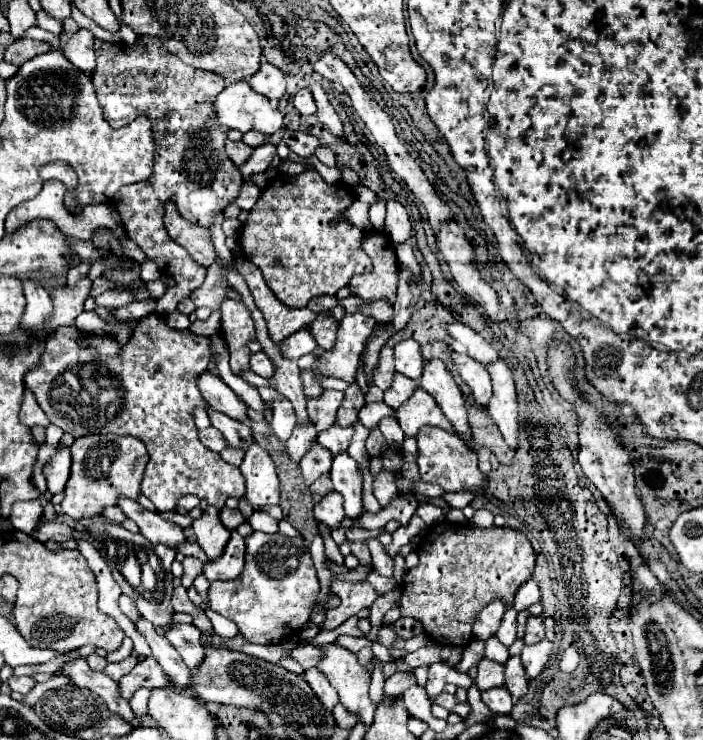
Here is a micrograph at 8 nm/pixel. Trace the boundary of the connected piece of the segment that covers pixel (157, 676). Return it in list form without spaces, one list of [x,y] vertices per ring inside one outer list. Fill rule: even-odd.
[[[146,657],[144,661],[136,665],[136,669],[132,669],[128,675],[120,679],[120,695],[126,701],[130,701],[134,691],[140,687],[164,689],[164,687],[174,687],[174,685],[172,681],[168,681],[168,677],[164,677],[164,671],[160,669],[158,661],[152,657]]]

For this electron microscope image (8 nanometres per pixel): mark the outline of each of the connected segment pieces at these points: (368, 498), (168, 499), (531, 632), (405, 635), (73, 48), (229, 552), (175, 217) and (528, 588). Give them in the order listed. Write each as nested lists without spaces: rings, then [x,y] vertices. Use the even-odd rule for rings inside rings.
[[[368,463],[363,471],[362,502],[366,511],[370,511],[370,513],[378,513],[378,511],[382,509],[382,505],[376,501],[376,497],[374,497],[374,493],[372,493],[372,481],[374,481],[374,475],[370,473],[370,463]]]
[[[150,313],[138,321],[132,339],[116,357],[100,355],[92,347],[80,349],[76,337],[74,327],[58,329],[46,343],[42,367],[26,375],[26,387],[34,393],[50,423],[72,437],[94,433],[140,437],[150,453],[142,493],[160,513],[172,511],[184,495],[198,495],[198,499],[204,499],[208,505],[222,509],[228,497],[240,499],[246,493],[240,469],[206,449],[194,425],[192,409],[206,405],[196,387],[196,377],[204,373],[210,363],[206,337],[168,329],[164,317],[158,313]],[[64,373],[78,377],[82,385],[80,391],[74,391],[70,383],[64,381]]]
[[[528,615],[528,621],[526,621],[526,633],[524,633],[524,643],[526,645],[532,645],[532,643],[538,643],[544,639],[544,623],[542,623],[542,617],[534,617],[534,615]]]
[[[400,617],[392,627],[398,633],[398,637],[402,637],[402,639],[412,639],[412,637],[424,633],[424,627],[414,617]]]
[[[80,29],[74,33],[68,43],[62,47],[62,55],[82,73],[92,75],[96,67],[96,57],[94,57],[94,35],[88,29]]]
[[[232,531],[232,537],[224,549],[224,555],[216,561],[210,561],[204,565],[204,577],[208,581],[232,581],[236,579],[242,569],[244,569],[244,553],[246,553],[246,545],[244,545],[244,537],[238,531]]]
[[[166,203],[166,207],[164,207],[164,227],[166,227],[168,235],[174,241],[178,241],[200,267],[208,269],[212,265],[214,245],[212,245],[208,229],[186,221],[178,213],[176,205],[172,205],[172,203]]]
[[[528,579],[524,585],[520,585],[520,589],[514,595],[514,609],[524,611],[532,603],[540,603],[540,589],[534,579]]]

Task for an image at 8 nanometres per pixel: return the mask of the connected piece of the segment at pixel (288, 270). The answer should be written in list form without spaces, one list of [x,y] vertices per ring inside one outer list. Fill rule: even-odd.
[[[304,171],[304,173],[300,173],[300,175],[282,175],[282,177],[278,177],[276,183],[272,183],[268,189],[262,191],[260,199],[258,199],[256,205],[250,209],[248,219],[244,221],[242,233],[240,233],[242,253],[244,253],[244,257],[246,257],[248,261],[252,261],[256,267],[260,267],[260,271],[264,273],[264,279],[266,279],[268,287],[274,291],[274,295],[276,295],[284,305],[288,305],[288,307],[306,307],[306,303],[308,303],[310,299],[318,297],[318,295],[336,295],[338,289],[342,289],[342,287],[348,285],[348,281],[350,281],[352,275],[356,275],[356,273],[370,273],[370,271],[372,271],[372,261],[370,261],[370,257],[364,253],[364,249],[360,249],[362,239],[364,239],[364,231],[360,231],[358,227],[354,227],[352,223],[348,223],[348,219],[342,217],[342,213],[352,205],[352,201],[354,201],[354,195],[352,195],[352,191],[350,191],[348,187],[344,187],[344,185],[328,185],[328,183],[320,177],[318,171]]]

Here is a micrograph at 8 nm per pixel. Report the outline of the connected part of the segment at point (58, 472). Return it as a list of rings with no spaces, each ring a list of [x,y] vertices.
[[[60,445],[60,451],[44,465],[44,475],[48,479],[48,491],[52,495],[64,491],[64,485],[66,485],[68,473],[70,473],[70,465],[72,465],[70,447]]]

